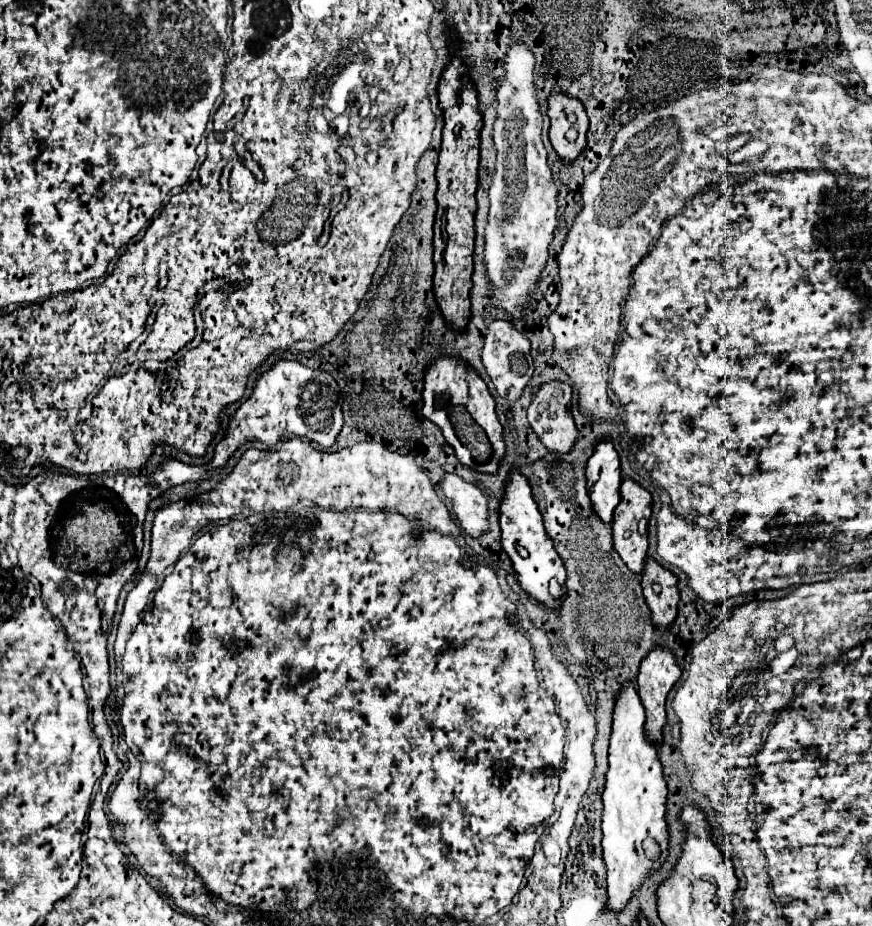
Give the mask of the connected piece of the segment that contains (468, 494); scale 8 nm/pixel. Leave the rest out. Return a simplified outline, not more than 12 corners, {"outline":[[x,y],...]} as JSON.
{"outline":[[455,474],[441,490],[461,528],[481,538],[489,530],[483,492]]}

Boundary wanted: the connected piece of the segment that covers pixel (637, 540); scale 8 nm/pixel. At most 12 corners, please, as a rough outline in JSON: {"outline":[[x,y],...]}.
{"outline":[[623,480],[615,550],[633,574],[647,560],[651,494]]}

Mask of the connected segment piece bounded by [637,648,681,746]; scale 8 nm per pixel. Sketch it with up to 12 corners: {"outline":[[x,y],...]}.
{"outline":[[655,648],[641,664],[637,694],[645,738],[661,746],[665,700],[681,670]]}

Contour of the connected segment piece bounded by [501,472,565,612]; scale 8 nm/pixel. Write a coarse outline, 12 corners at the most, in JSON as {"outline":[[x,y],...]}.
{"outline":[[511,472],[501,502],[503,550],[521,590],[559,612],[549,580],[565,566],[531,488]]}

